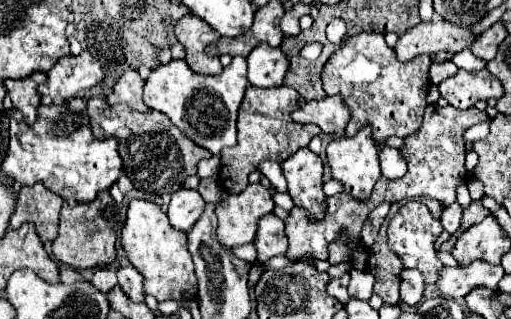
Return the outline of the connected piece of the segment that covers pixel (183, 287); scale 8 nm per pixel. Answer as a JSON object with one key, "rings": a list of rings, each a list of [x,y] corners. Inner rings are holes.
{"rings":[[[144,199],[130,201],[128,219],[122,229],[122,247],[130,263],[144,275],[144,291],[158,301],[168,299],[196,299],[194,263],[186,245],[186,233],[176,231],[160,205]]]}

